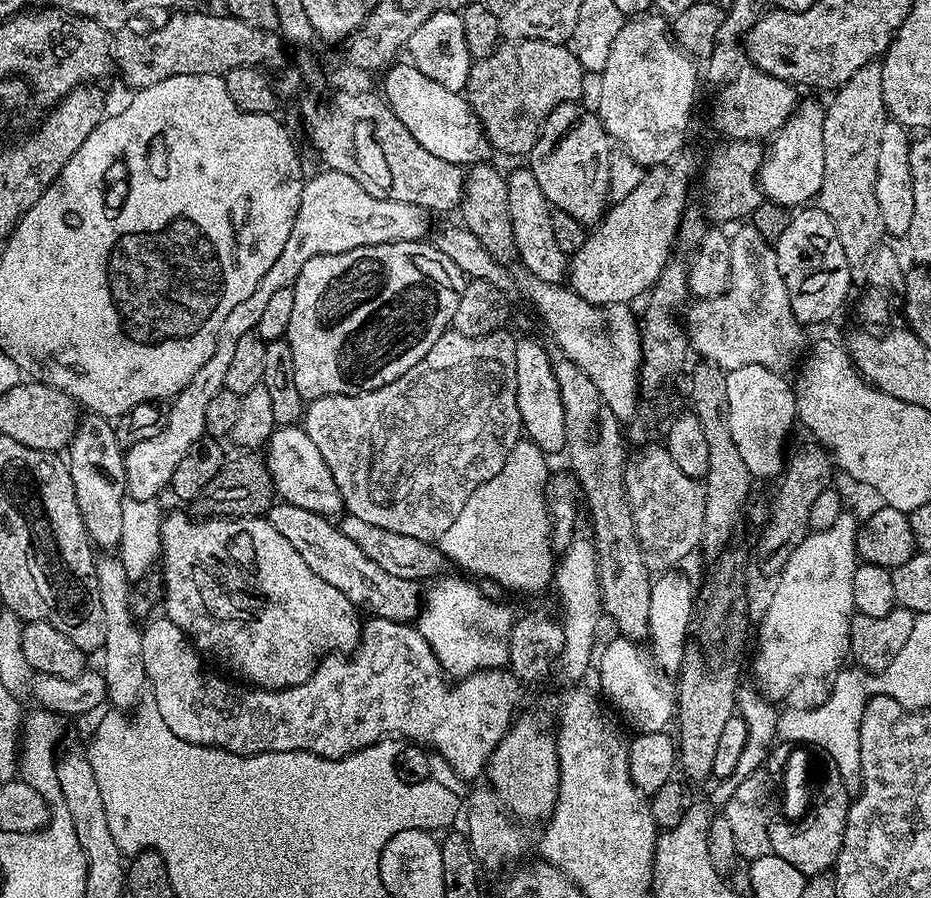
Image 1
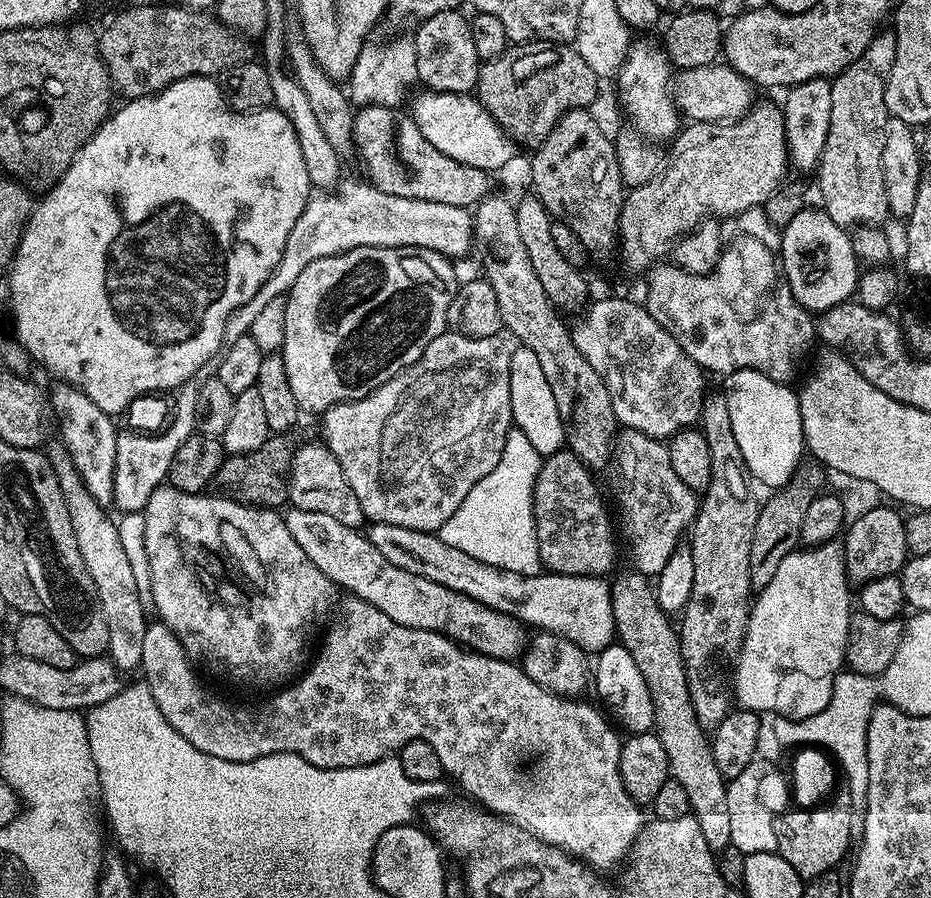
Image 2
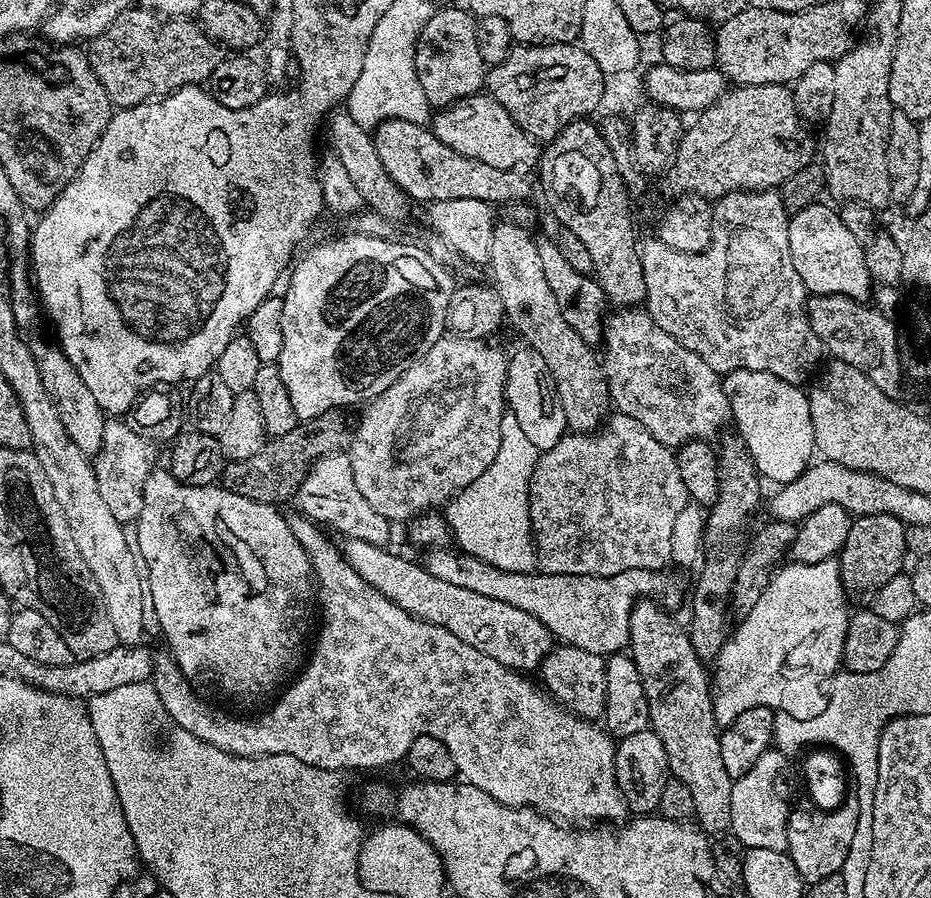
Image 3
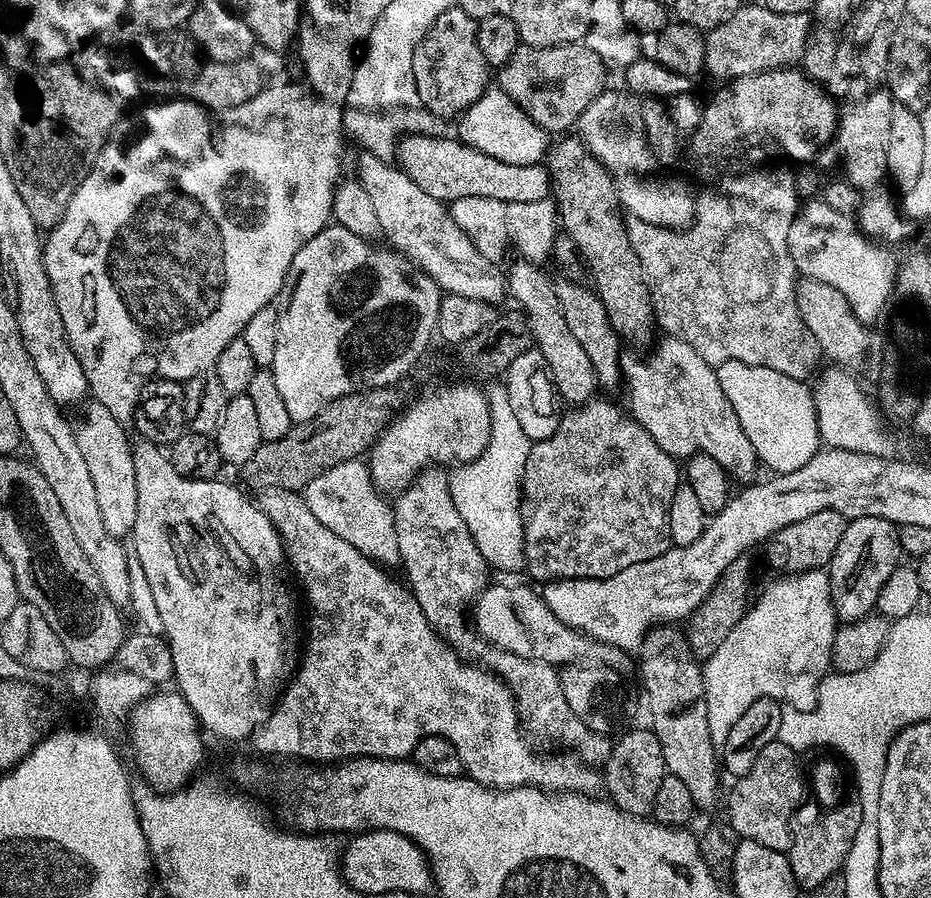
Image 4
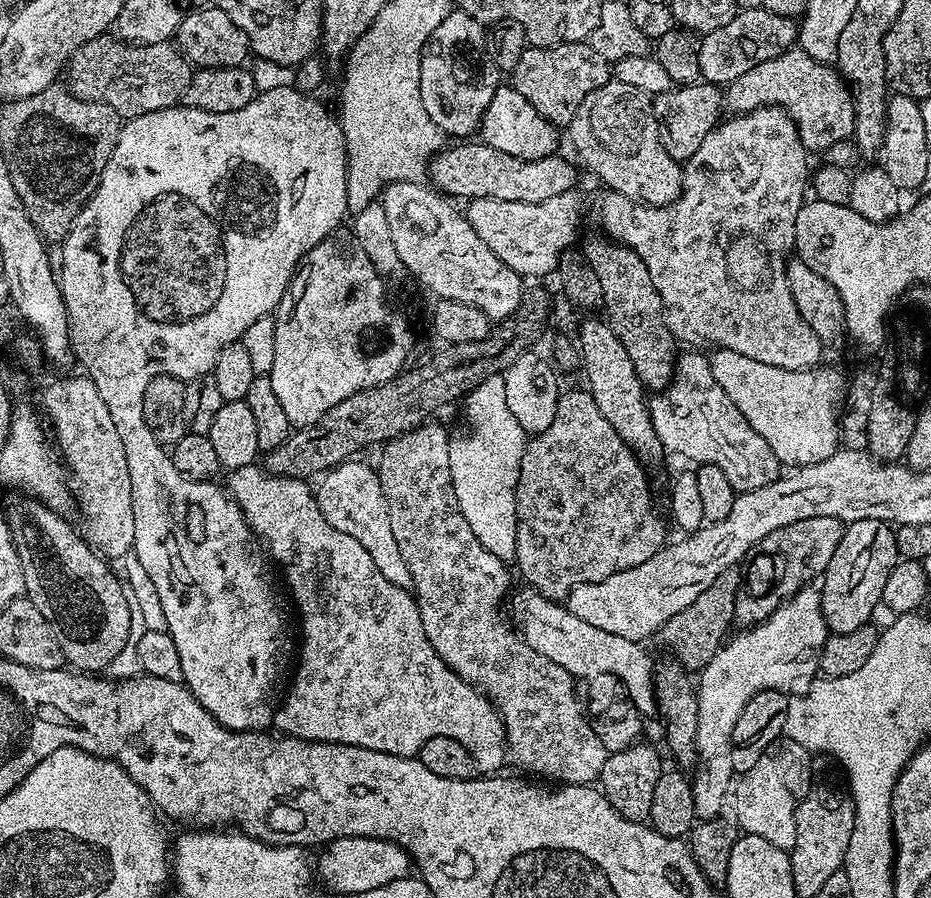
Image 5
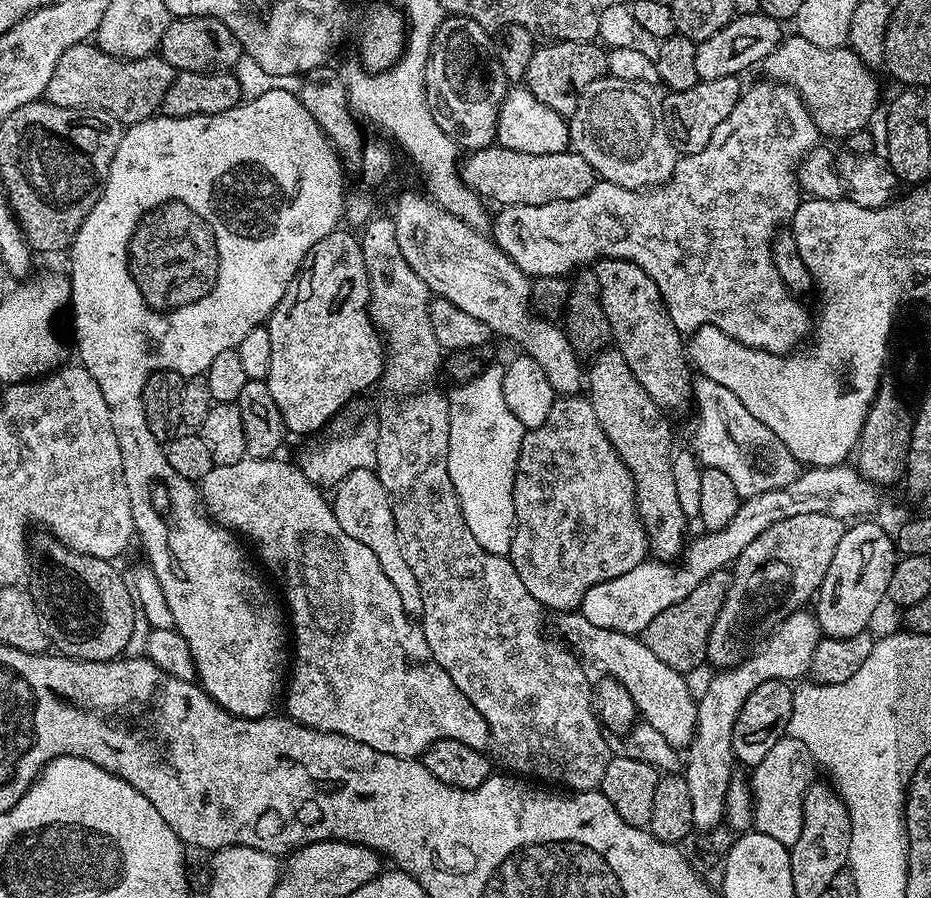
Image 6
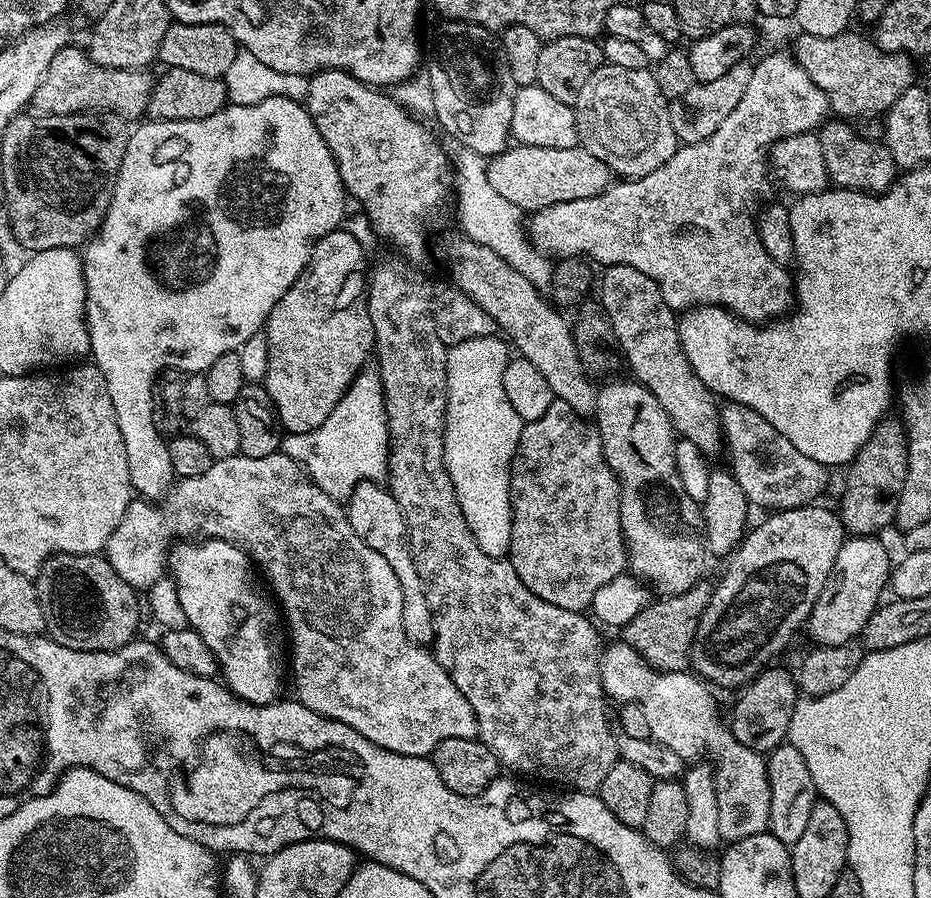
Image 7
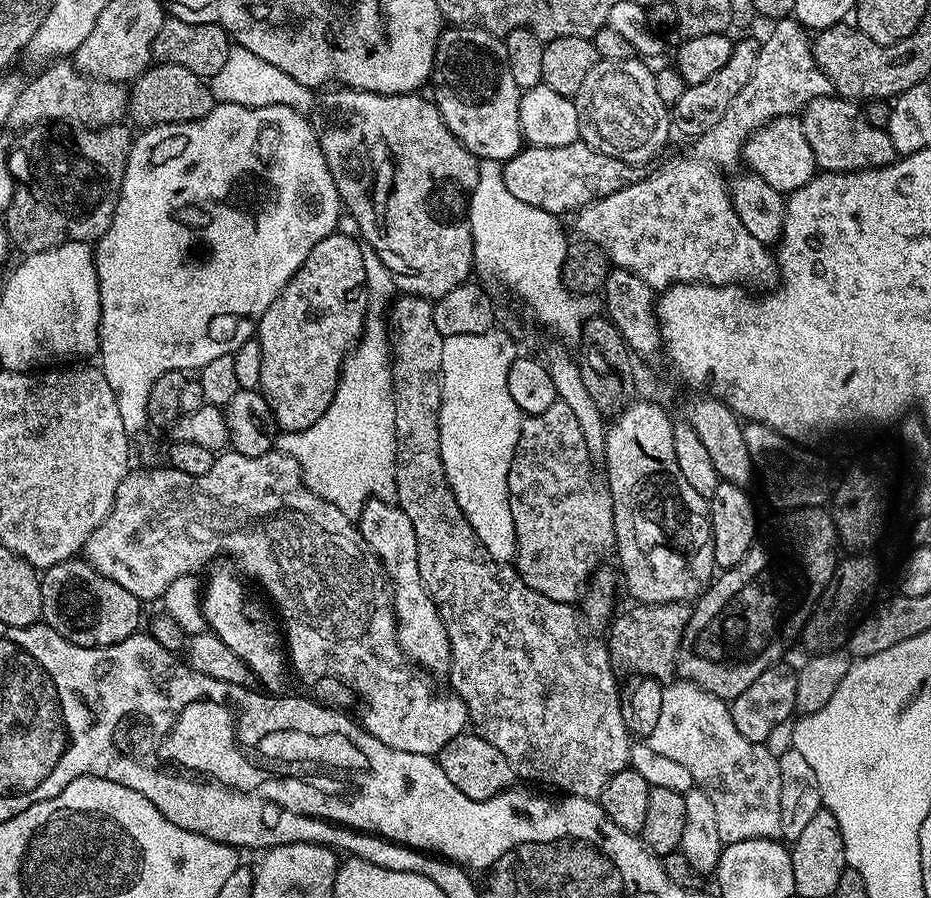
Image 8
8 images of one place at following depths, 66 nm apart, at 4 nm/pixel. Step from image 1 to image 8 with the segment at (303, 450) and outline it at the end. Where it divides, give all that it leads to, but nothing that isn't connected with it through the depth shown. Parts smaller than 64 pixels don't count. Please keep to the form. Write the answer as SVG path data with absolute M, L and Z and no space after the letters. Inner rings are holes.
M370 499L364 503L358 517L358 527L365 545L384 567L392 593L392 613L396 615L396 637L398 646L415 667L425 673L447 673L450 662L450 638L446 626L434 606L434 598L422 582L418 570L418 542L414 538L414 526L400 505L386 500Z

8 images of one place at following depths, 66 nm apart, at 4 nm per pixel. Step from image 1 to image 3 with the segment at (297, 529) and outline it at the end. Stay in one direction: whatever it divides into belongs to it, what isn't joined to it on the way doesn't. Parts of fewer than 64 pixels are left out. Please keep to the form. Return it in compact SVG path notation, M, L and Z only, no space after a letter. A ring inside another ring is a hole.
M345 539L342 544L344 557L390 602L402 606L414 618L430 622L434 626L442 626L454 634L454 638L462 638L466 646L474 646L474 650L482 650L494 662L502 662L502 666L525 670L539 669L545 654L552 651L554 637L548 628L534 618L534 614L526 614L518 606L510 606L510 602L498 602L498 598L486 598L486 594L474 594L474 590L462 590L462 586L450 586L450 582L442 582L442 578L434 578L424 568L423 563L407 560L396 552L387 552L387 547L361 540Z

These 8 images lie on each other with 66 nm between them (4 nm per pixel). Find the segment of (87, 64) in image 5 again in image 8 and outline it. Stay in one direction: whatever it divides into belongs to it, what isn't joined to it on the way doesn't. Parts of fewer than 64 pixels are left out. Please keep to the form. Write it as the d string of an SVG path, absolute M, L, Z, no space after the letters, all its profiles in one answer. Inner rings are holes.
M52 62L43 68L46 69L21 87L14 110L10 110L9 129L27 130L45 122L71 122L86 128L105 128L121 123L128 116L129 89L124 84L86 76L72 62Z

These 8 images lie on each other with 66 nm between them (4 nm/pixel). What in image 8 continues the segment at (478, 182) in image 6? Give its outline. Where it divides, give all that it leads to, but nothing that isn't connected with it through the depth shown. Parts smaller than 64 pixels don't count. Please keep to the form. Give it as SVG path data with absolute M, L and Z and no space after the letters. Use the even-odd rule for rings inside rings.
M583 142L553 148L525 146L518 154L514 154L514 158L503 161L502 167L506 190L510 190L514 198L553 214L575 214L586 205L606 198L642 178L637 165L610 158Z

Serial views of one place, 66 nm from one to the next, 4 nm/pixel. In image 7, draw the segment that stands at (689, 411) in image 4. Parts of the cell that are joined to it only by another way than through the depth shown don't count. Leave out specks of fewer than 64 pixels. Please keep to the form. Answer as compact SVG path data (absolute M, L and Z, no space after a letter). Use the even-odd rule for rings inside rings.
M725 403L720 408L720 426L724 429L726 456L732 477L742 486L749 505L764 510L803 508L828 484L829 469L814 462L814 458L802 454L802 450L791 444L790 438L778 434L762 414L741 404Z

